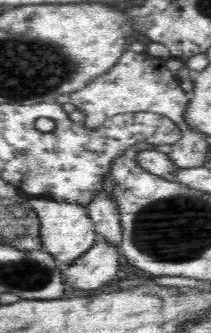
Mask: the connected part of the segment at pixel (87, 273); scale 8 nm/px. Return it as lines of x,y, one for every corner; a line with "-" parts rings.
98,240
85,255
62,267
65,283
81,291
101,289
117,275
120,258
119,246

